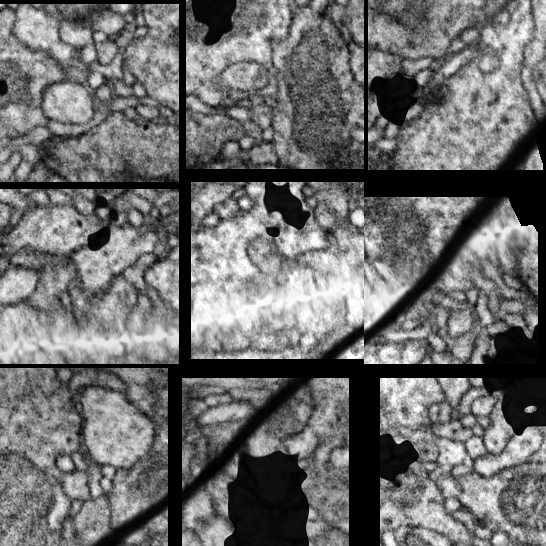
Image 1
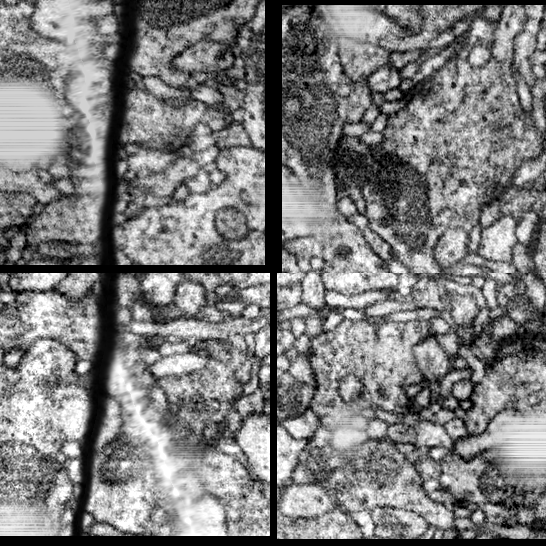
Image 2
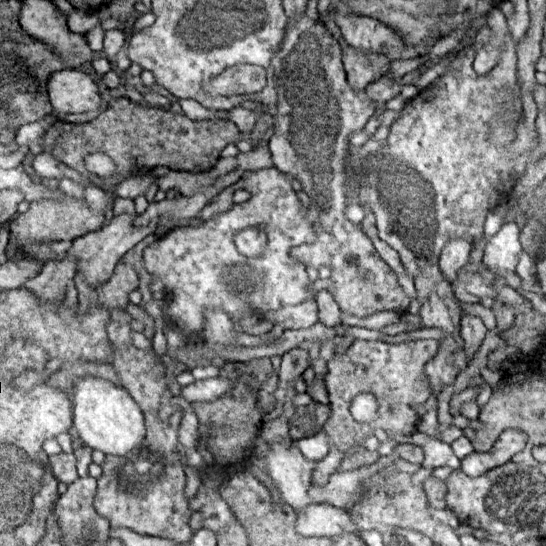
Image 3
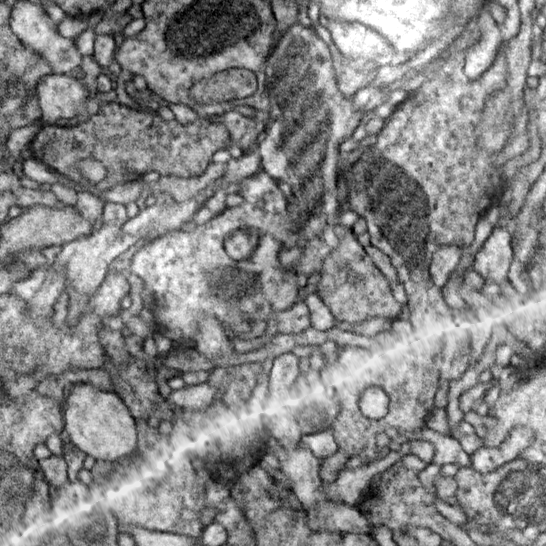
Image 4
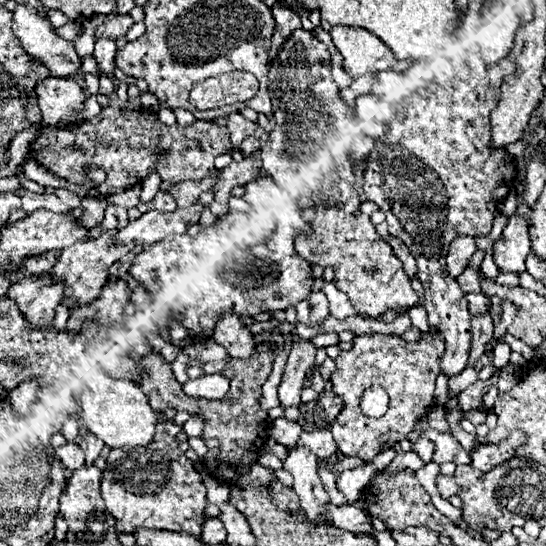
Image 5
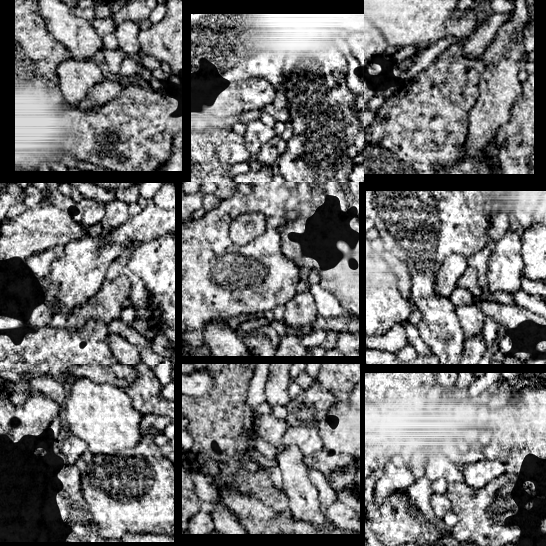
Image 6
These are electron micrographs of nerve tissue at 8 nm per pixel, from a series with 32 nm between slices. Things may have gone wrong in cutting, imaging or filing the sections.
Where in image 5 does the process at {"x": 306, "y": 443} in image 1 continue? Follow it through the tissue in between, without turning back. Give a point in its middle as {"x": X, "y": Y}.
{"x": 321, "y": 443}

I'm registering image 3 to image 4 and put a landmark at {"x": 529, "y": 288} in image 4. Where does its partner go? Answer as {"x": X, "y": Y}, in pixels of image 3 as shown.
{"x": 537, "y": 280}

